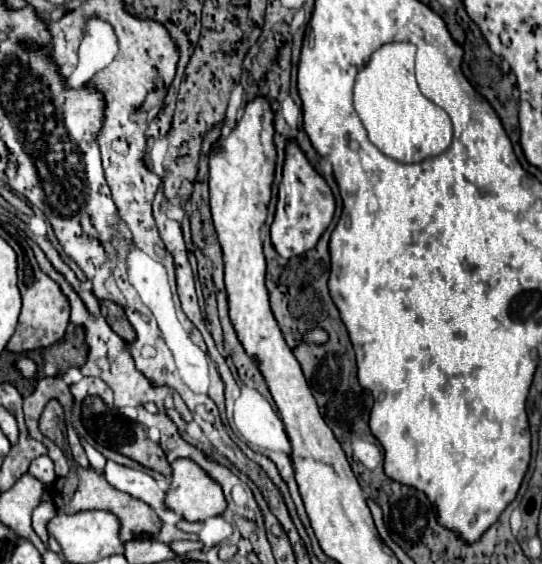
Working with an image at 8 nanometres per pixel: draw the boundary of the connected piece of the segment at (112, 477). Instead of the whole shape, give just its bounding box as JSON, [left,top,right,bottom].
[104,460,166,510]

